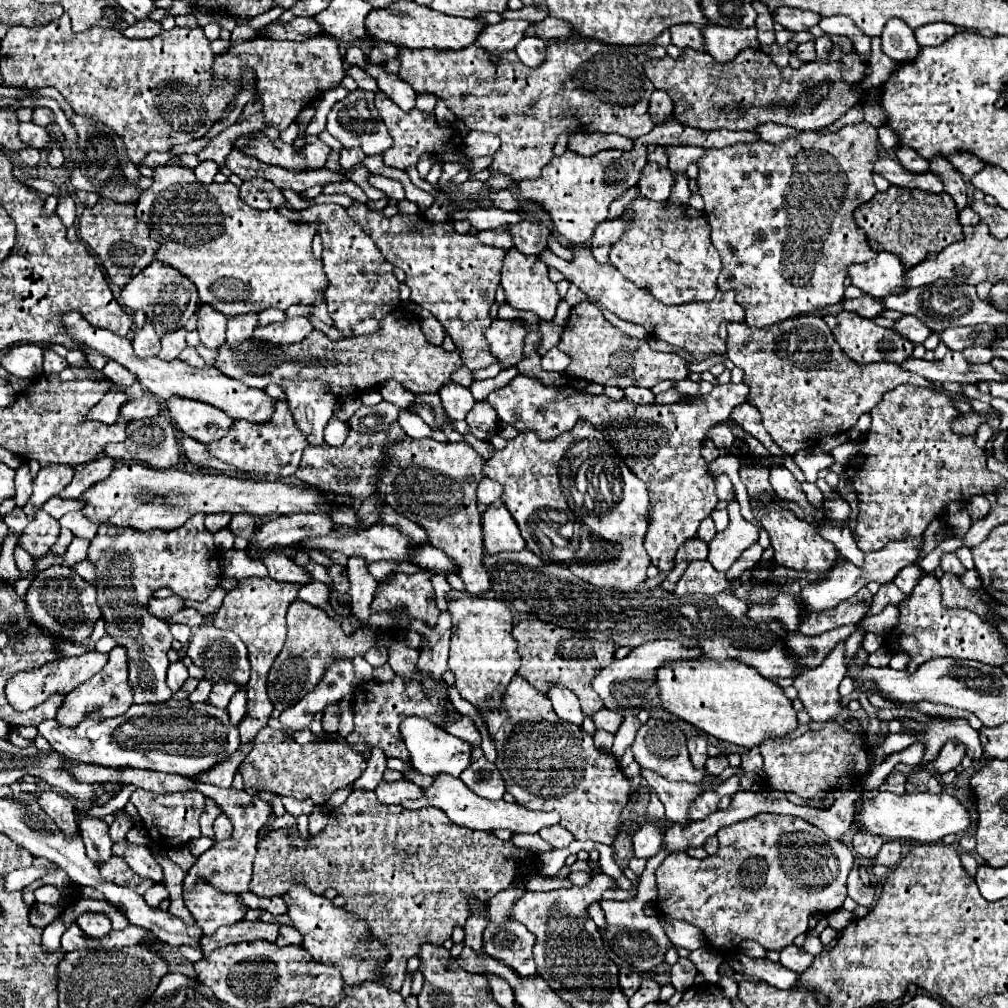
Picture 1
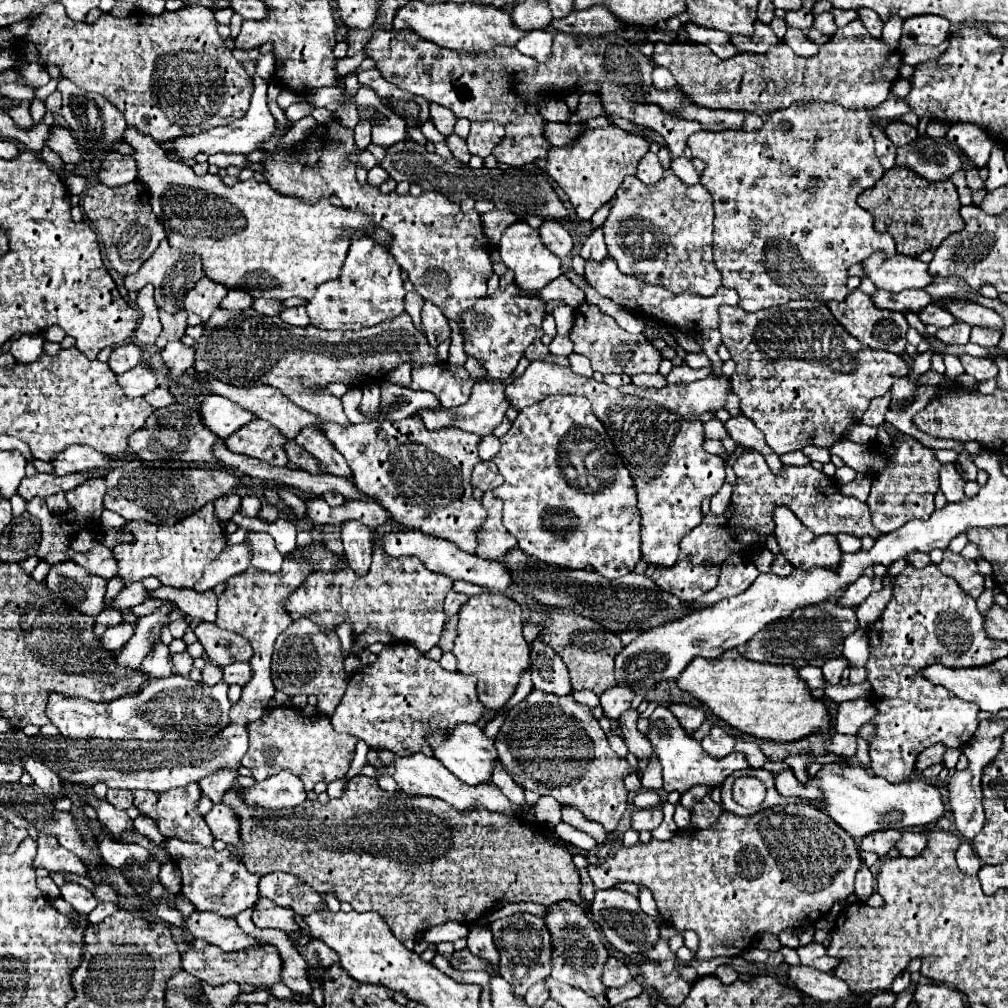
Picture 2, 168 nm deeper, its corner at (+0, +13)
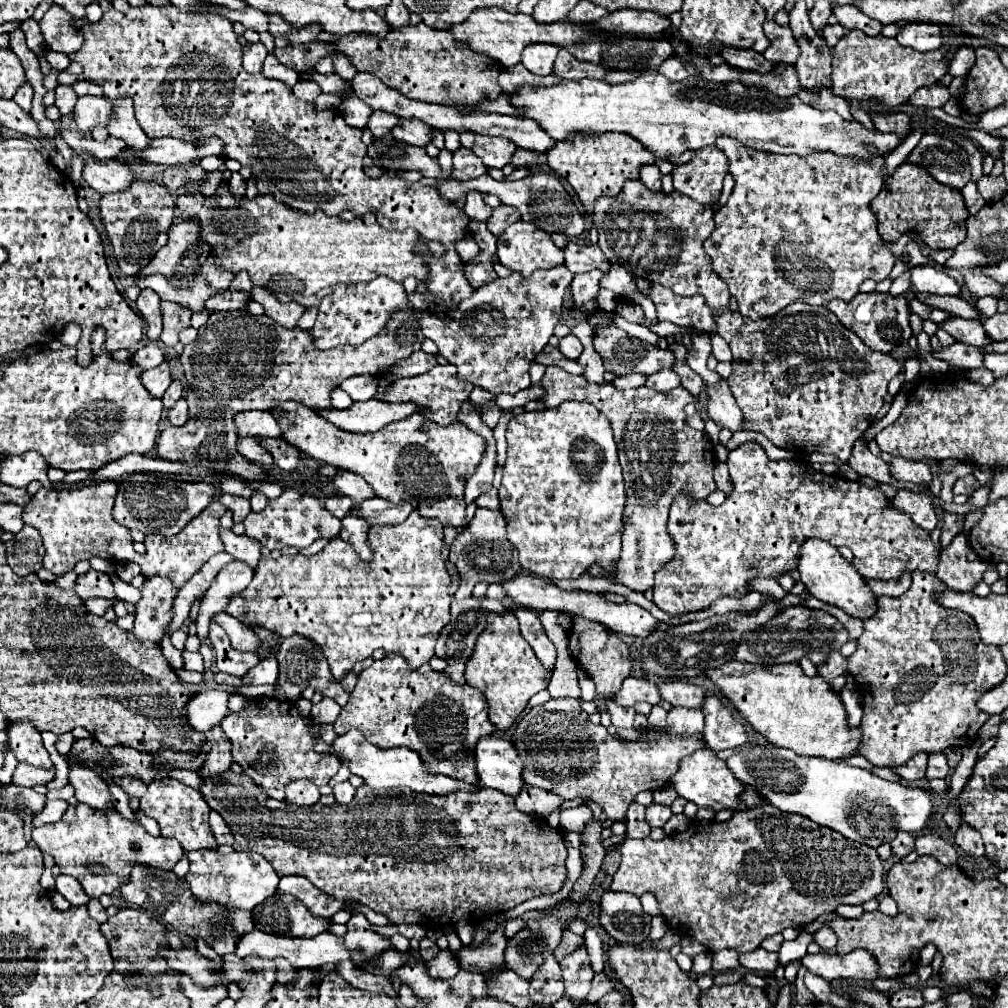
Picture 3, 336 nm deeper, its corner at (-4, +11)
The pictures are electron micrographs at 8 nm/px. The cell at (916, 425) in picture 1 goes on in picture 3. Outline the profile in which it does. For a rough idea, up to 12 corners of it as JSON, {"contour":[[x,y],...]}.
{"contour":[[901,489],[891,499],[917,527],[937,527],[929,495]]}

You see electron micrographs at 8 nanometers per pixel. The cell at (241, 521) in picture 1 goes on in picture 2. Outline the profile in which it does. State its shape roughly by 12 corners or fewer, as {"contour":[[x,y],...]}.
{"contour":[[255,495],[241,499],[241,515],[257,517],[261,501]]}

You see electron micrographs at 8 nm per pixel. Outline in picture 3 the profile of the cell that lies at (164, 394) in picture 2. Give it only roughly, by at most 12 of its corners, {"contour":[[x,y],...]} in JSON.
{"contour":[[181,399],[169,417],[171,425],[189,421],[187,401]]}

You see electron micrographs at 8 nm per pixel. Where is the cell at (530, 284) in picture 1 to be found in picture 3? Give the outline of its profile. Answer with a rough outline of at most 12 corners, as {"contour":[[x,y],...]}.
{"contour":[[517,221],[497,239],[499,263],[529,277],[563,265],[549,233]]}

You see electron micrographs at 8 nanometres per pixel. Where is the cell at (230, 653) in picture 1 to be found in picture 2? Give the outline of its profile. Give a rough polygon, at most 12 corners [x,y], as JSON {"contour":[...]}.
{"contour":[[215,623],[193,631],[215,665],[249,661],[251,645]]}

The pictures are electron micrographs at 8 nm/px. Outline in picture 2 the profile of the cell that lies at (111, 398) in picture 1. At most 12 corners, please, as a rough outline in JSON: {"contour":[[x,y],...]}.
{"contour":[[145,363],[117,375],[127,399],[141,397],[159,385]]}

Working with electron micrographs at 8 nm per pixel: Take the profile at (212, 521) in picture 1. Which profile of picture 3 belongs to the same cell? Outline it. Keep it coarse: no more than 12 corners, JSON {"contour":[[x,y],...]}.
{"contour":[[221,493],[217,499],[243,523],[251,513],[249,499]]}

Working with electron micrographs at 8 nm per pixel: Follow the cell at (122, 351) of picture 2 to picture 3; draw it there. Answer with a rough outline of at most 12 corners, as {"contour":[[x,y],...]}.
{"contour":[[155,343],[137,349],[133,363],[151,369],[165,361]]}

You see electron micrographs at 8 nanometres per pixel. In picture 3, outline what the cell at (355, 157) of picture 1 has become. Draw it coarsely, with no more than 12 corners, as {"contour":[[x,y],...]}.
{"contour":[[373,111],[369,131],[373,137],[389,133],[401,119]]}

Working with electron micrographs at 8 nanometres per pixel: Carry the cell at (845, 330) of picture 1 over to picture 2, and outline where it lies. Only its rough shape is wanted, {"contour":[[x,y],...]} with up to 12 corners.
{"contour":[[859,289],[829,301],[835,319],[867,349],[903,353],[909,329]]}

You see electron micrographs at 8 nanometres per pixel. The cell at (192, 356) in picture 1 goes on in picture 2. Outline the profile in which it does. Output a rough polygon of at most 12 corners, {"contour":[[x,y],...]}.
{"contour":[[171,341],[161,351],[163,361],[175,373],[195,363],[195,347]]}

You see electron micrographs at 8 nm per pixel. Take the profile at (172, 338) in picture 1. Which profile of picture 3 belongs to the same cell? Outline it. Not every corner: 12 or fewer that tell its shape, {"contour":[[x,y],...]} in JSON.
{"contour":[[161,301],[167,347],[179,343],[179,331],[189,327],[191,309]]}

